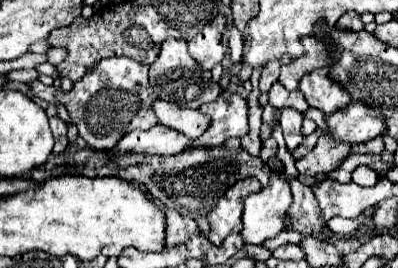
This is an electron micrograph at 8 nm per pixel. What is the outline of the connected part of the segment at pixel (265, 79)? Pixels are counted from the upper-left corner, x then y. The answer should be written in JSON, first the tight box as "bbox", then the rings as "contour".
{"bbox":[258,57,292,93],"contour":[[[282,57],[278,61],[272,61],[272,63],[266,63],[266,67],[262,69],[262,75],[260,75],[260,81],[258,81],[258,87],[260,87],[260,93],[266,93],[274,81],[278,81],[278,75],[280,75],[280,67],[284,63],[292,61],[292,57]]]}

